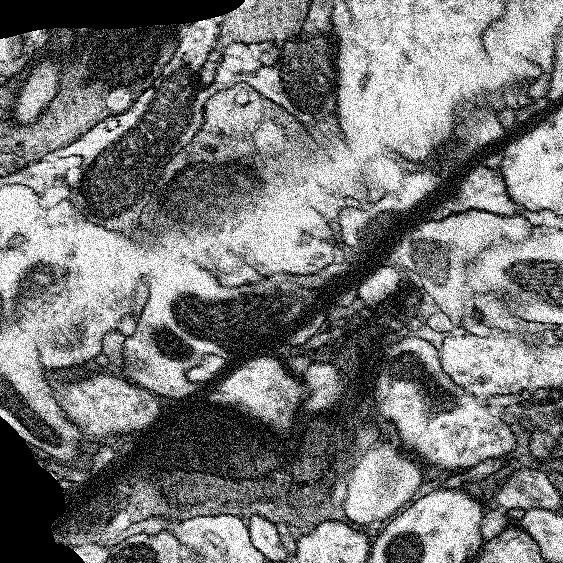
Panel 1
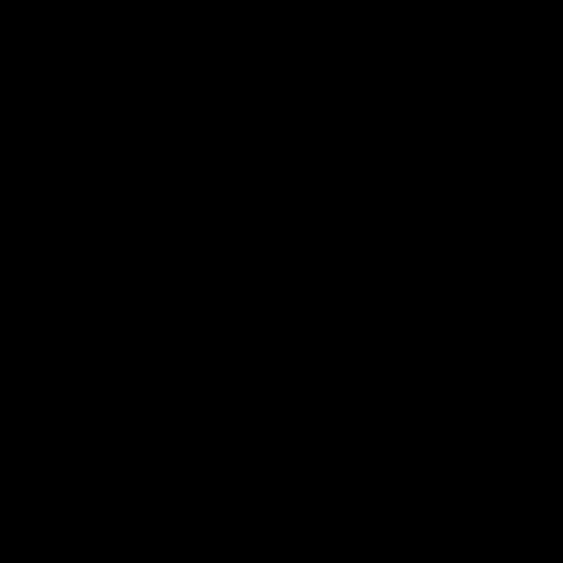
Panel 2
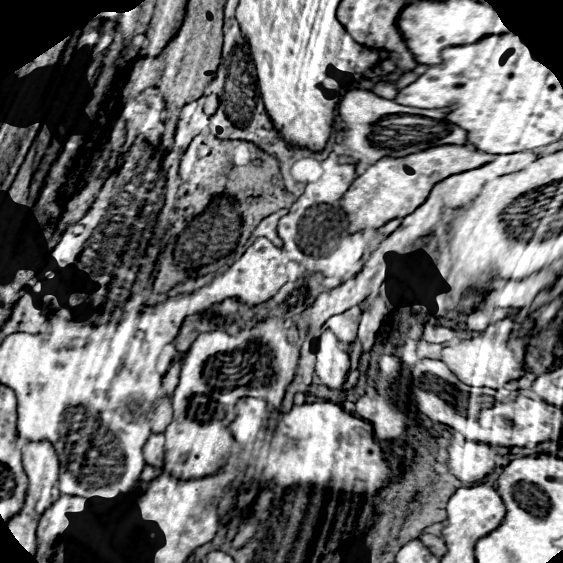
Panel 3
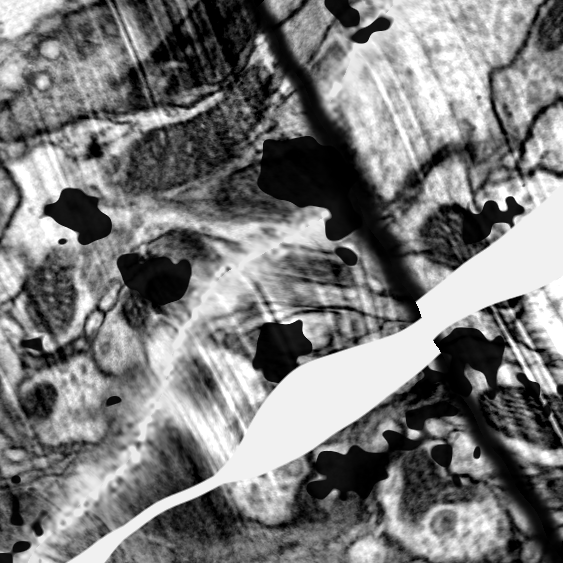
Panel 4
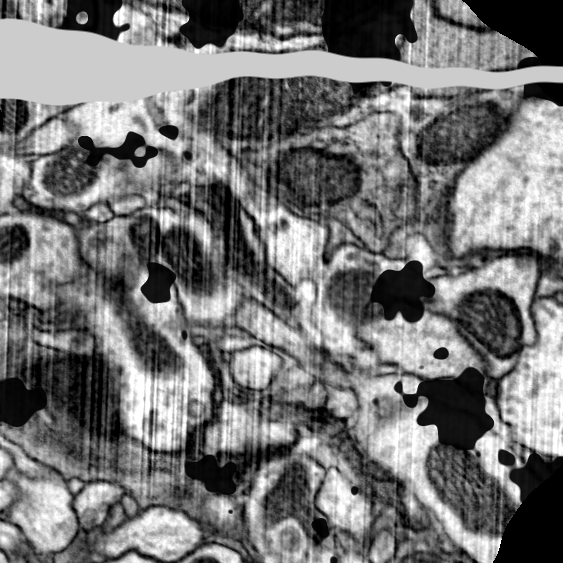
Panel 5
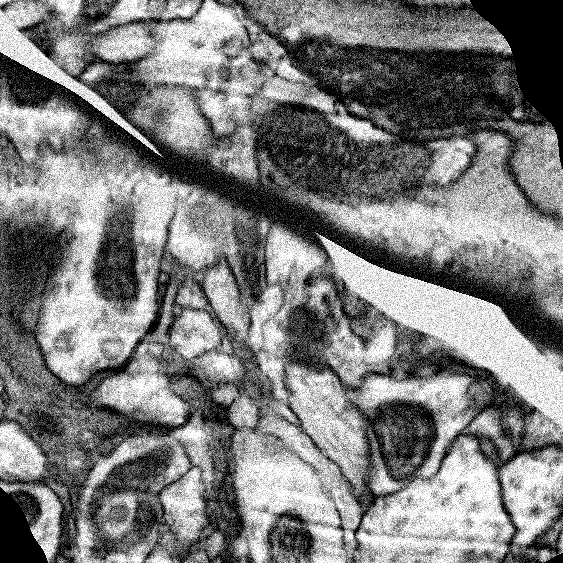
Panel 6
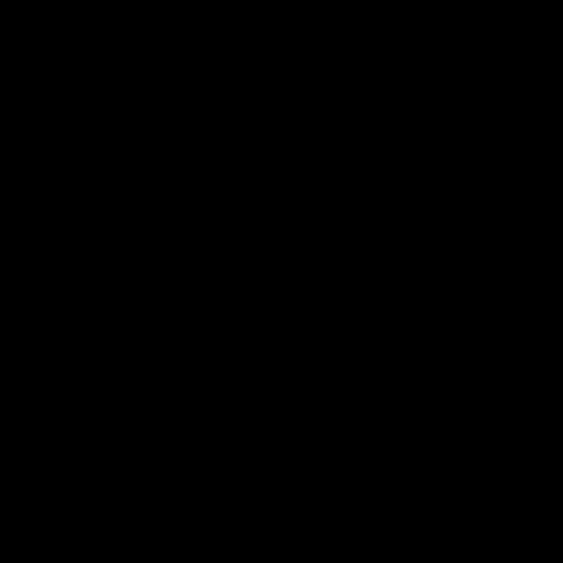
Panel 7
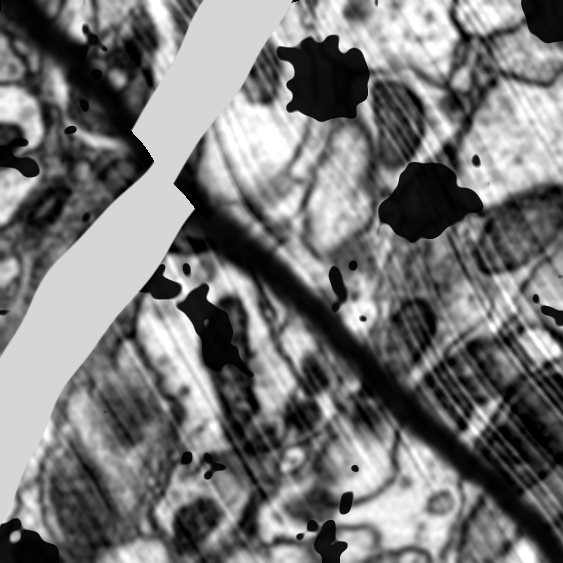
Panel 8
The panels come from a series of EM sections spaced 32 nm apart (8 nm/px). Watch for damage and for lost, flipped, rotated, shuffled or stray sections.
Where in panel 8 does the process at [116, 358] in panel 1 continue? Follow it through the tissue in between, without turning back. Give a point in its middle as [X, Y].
[292, 457]

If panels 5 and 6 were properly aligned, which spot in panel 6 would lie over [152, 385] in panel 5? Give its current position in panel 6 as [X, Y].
[92, 301]

